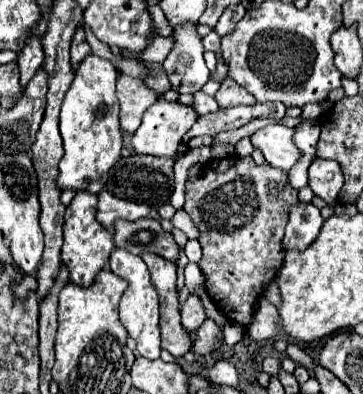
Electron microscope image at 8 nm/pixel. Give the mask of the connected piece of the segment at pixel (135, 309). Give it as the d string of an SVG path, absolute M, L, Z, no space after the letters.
M116 248L110 254L108 260L108 268L114 270L116 276L120 276L122 280L128 282L126 292L122 294L120 300L120 322L122 326L128 330L128 336L136 340L136 350L140 352L140 356L146 356L150 360L160 358L160 326L158 326L158 294L154 290L154 286L150 284L150 274L146 270L146 264L140 256L134 256L126 250Z

